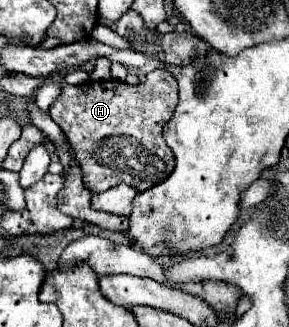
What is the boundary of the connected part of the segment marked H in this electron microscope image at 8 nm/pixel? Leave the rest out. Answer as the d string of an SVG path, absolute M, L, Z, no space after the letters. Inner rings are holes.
M156 69L148 73L148 79L138 85L128 85L124 81L88 81L82 85L68 85L62 81L62 95L52 103L50 117L54 123L60 125L64 135L68 137L68 143L74 151L74 159L80 163L84 185L92 193L106 191L110 187L116 187L118 183L126 183L134 187L138 193L162 183L170 177L174 171L174 153L164 143L162 129L172 117L174 109L178 105L178 85L176 79L164 71Z

